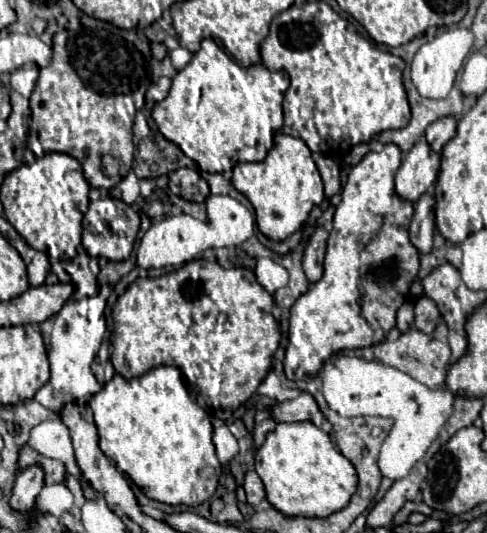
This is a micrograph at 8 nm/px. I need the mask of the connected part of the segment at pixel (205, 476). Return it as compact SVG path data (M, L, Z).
M156 366L156 368L148 370L146 374L142 374L142 376L138 376L138 378L132 378L132 380L126 380L126 378L122 378L120 374L116 374L110 382L104 384L104 388L102 388L98 394L92 396L90 408L92 408L92 412L94 412L94 424L96 424L98 434L100 434L100 450L102 450L110 460L114 460L116 466L118 466L148 498L152 498L152 500L156 500L156 502L162 502L162 504L170 504L170 506L180 506L180 504L184 504L184 506L196 508L196 506L200 506L204 500L208 500L208 498L216 492L216 488L218 488L218 476L220 476L222 470L220 470L220 462L218 462L218 458L216 458L216 450L214 450L214 444L212 444L212 420L210 420L208 412L198 406L196 396L194 396L192 390L188 388L188 384L186 384L186 380L184 380L184 376L182 376L182 372L180 372L178 368L174 368L174 366Z

